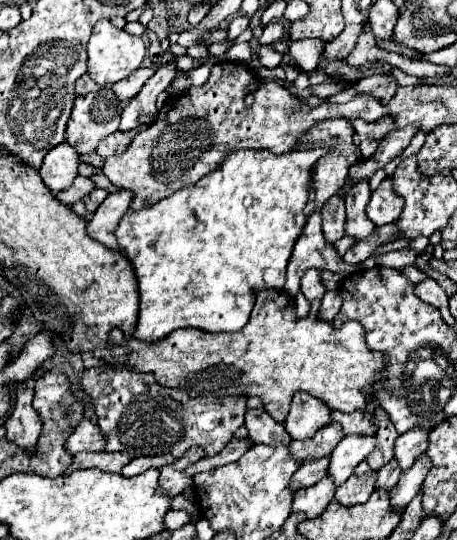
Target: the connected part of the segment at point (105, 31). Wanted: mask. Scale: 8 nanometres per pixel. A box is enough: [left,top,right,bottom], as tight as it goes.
[87,20,145,88]

